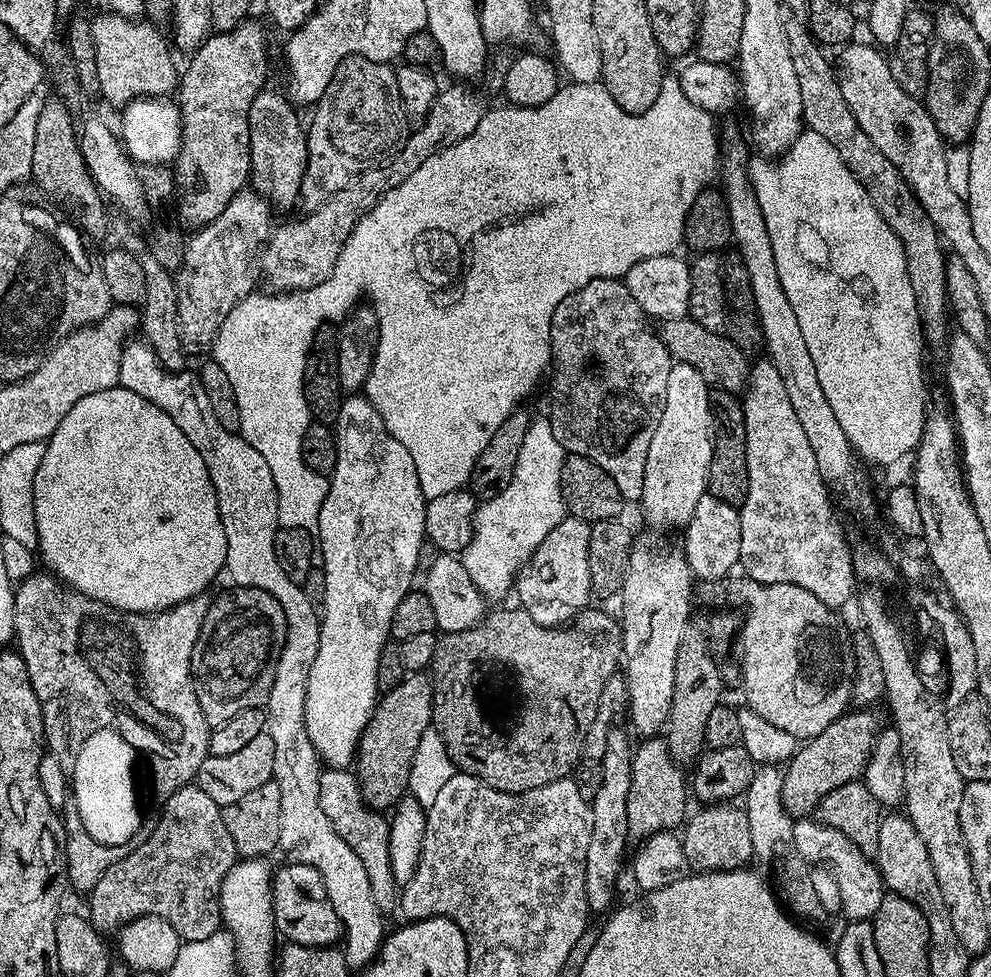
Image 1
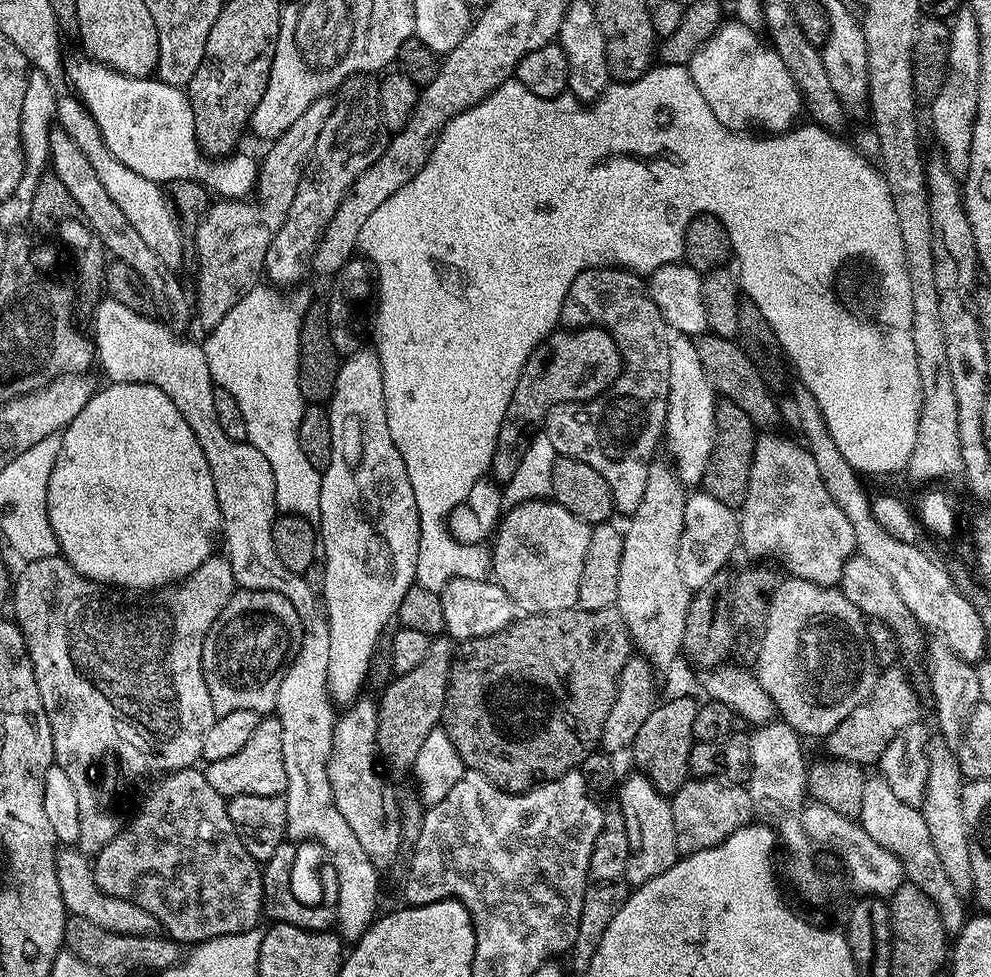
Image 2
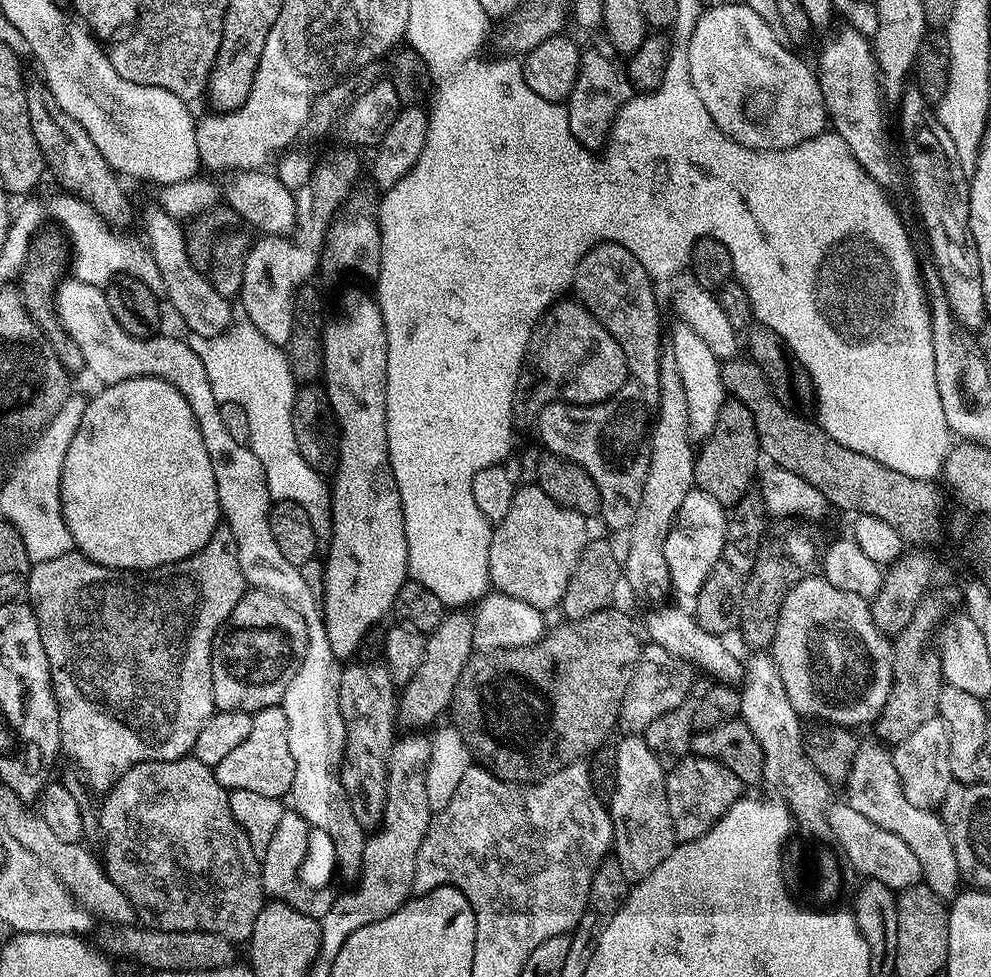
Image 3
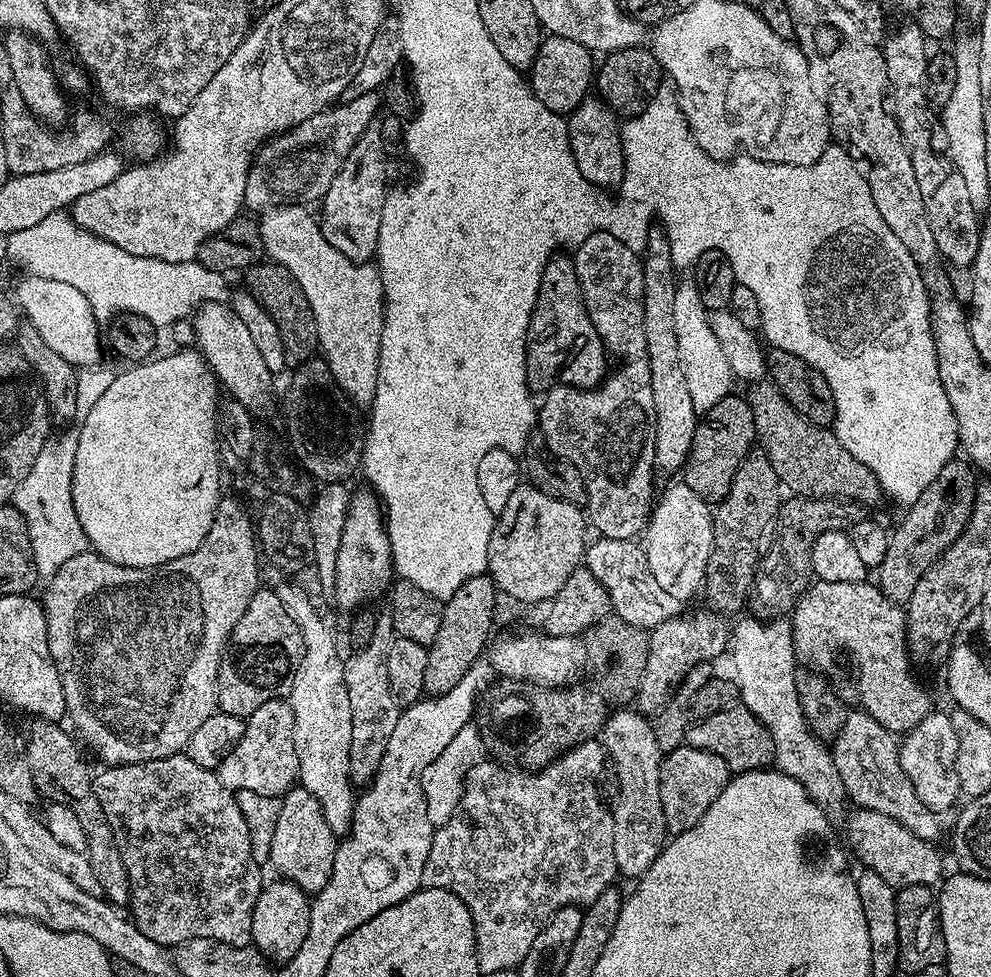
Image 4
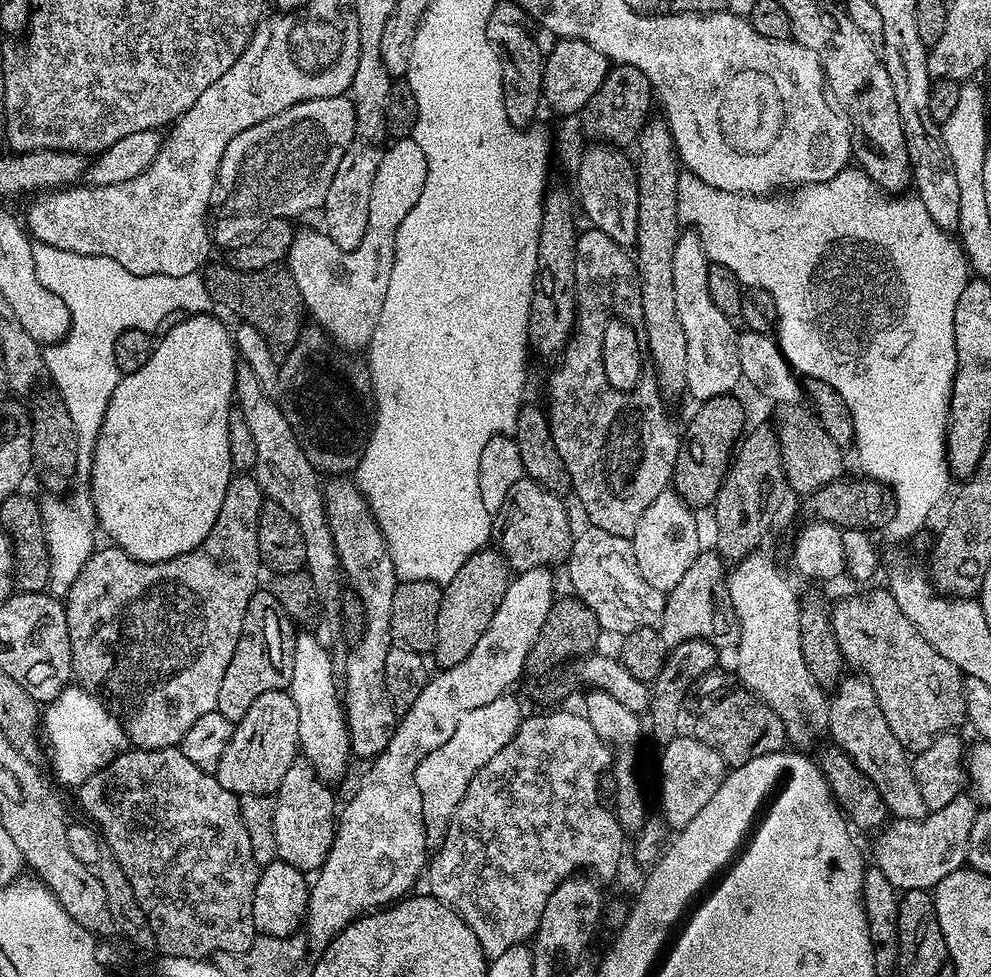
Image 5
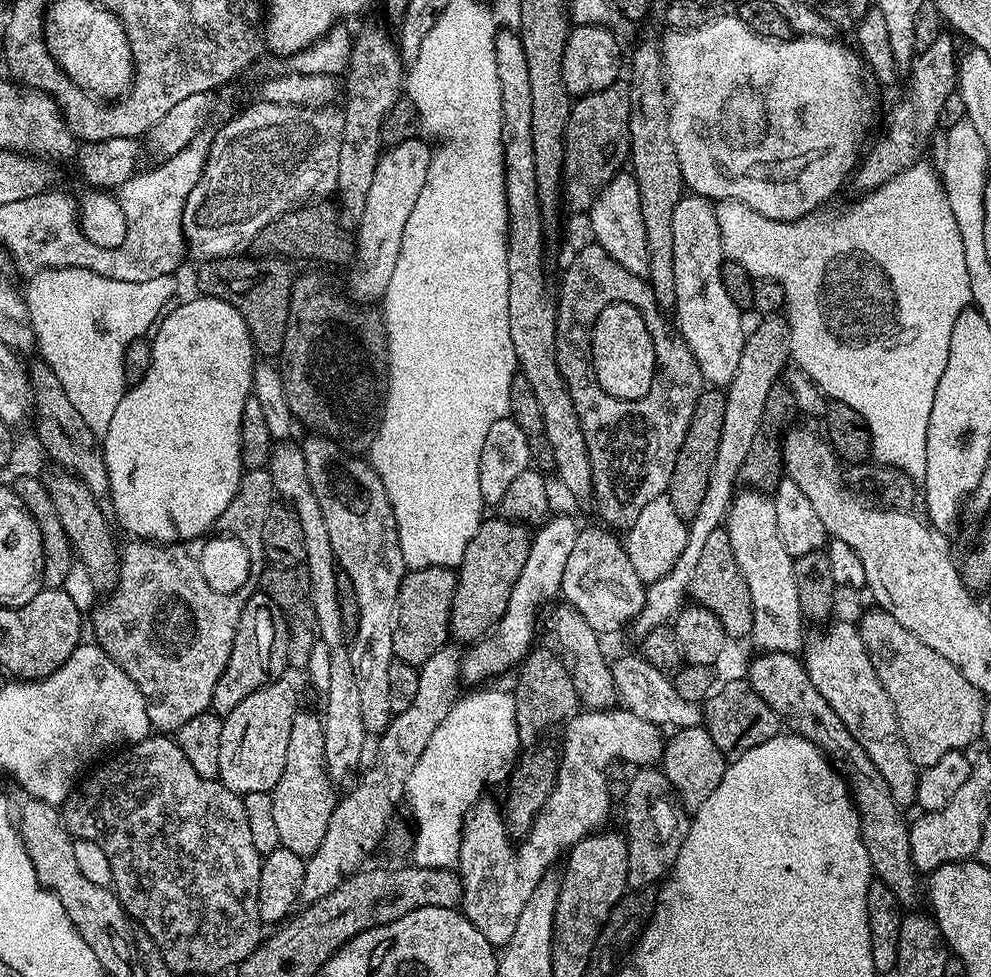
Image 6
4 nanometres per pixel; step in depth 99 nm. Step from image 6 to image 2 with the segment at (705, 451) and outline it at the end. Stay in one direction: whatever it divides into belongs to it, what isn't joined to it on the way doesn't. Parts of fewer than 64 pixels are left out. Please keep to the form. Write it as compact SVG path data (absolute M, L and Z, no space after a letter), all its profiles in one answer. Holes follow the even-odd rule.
M717 399L716 445L702 481L703 491L734 510L740 509L746 502L746 494L750 490L750 466L754 462L757 439L758 429L746 414L746 410L742 410L742 406L736 405L735 402Z

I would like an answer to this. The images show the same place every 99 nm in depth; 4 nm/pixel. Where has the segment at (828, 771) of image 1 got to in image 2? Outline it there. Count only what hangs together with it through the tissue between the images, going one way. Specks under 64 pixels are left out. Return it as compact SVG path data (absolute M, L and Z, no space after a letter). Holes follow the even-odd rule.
M896 666L885 667L880 674L880 681L874 686L872 697L850 718L836 726L829 736L823 737L822 744L833 760L845 760L861 766L879 765L882 754L886 754L895 740L905 735L907 728L912 728L920 720L920 696L916 688L899 672Z

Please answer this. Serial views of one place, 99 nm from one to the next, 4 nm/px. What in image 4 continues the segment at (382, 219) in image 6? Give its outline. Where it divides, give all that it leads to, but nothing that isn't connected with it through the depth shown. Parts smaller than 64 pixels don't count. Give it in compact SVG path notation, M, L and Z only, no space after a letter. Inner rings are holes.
M281 202L273 207L263 209L259 213L258 223L260 233L262 234L262 242L264 243L264 251L269 261L281 264L286 270L290 270L290 274L294 274L294 278L300 287L300 293L306 298L306 302L310 302L310 310L314 310L314 322L318 330L318 348L322 353L322 359L328 363L330 374L334 374L336 384L344 392L345 396L352 401L353 405L364 406L371 405L372 399L376 396L376 387L378 386L378 366L380 365L380 335L384 329L384 287L382 286L382 278L380 277L380 269L375 263L365 262L363 264L355 264L352 260L346 258L342 254L338 254L338 250L334 250L334 246L330 246L330 242L326 242L326 238L320 232L320 225L317 217L312 216L303 208L300 202Z

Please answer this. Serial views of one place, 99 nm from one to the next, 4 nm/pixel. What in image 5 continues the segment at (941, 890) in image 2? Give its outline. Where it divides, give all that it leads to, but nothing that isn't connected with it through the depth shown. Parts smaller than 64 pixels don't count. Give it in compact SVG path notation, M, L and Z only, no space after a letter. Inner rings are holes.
M848 674L841 679L834 689L834 695L828 702L828 718L826 727L831 743L837 744L878 786L878 794L882 794L882 802L889 813L897 820L921 820L929 813L926 802L922 802L922 794L918 791L918 782L912 773L912 760L909 753L894 738L890 726L886 726L886 717L882 714L882 706L878 706L878 698L871 684L859 674Z

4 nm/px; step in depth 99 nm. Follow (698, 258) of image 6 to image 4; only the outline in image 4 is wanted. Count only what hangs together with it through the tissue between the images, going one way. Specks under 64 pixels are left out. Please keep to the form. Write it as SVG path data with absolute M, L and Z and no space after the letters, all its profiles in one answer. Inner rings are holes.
M677 283L674 294L674 334L678 334L678 350L682 353L682 366L686 366L686 386L690 390L690 399L694 401L697 414L707 414L722 398L733 391L734 377L726 354L722 354L722 345L714 338L710 323L710 313L704 307L695 283Z

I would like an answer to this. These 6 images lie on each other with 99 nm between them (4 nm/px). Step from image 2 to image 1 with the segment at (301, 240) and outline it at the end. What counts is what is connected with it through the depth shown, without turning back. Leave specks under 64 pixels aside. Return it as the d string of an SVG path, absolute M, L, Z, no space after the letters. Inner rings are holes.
M347 56L334 70L334 78L330 78L330 86L326 86L313 112L312 125L306 128L308 161L298 201L305 213L325 204L366 170L388 163L410 135L410 117L398 94L396 68L369 56Z

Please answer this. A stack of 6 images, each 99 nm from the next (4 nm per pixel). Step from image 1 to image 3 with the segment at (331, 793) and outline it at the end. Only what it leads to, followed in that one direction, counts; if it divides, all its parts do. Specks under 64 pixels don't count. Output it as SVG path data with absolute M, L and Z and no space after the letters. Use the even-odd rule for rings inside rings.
M359 662L343 669L338 686L338 706L346 726L344 761L340 763L340 781L348 795L354 818L365 830L372 830L384 819L388 756L397 739L398 687L380 662Z

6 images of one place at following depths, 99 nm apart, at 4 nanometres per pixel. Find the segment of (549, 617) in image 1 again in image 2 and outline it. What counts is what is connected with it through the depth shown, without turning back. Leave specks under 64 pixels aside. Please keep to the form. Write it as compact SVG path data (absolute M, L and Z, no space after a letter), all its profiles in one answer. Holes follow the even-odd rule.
M551 498L515 504L504 514L491 541L491 579L502 586L521 613L547 614L575 608L592 530L593 525Z

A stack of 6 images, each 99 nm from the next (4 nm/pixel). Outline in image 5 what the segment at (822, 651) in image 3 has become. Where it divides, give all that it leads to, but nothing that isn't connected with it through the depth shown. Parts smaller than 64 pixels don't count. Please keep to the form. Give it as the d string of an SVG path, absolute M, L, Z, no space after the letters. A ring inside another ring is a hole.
M876 588L873 592L860 592L857 596L848 596L845 600L833 603L832 629L838 638L840 654L845 665L865 677L871 684L878 698L878 706L882 706L882 714L886 717L886 726L894 733L894 738L904 747L905 752L915 754L921 752L934 742L941 732L955 729L955 724L964 724L964 681L965 677L950 662L950 658L942 658L926 638L906 618L894 602L891 591Z

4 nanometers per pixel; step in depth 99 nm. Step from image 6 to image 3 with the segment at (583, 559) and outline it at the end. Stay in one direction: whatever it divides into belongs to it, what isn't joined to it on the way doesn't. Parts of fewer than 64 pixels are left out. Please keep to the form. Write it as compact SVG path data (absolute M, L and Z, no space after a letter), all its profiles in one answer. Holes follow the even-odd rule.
M660 606L647 616L646 630L647 639L651 643L662 646L674 658L693 664L695 669L700 668L719 683L734 686L744 677L743 661L739 661L737 656L728 650L721 635L702 630L691 611L686 612L676 606Z

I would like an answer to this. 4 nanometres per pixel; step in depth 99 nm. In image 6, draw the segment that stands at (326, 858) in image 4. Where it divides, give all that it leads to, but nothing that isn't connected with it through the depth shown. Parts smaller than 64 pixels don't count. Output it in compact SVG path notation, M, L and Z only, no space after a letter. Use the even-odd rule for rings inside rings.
M297 711L290 722L286 766L282 766L282 778L278 778L276 787L271 791L278 838L283 847L307 858L316 853L318 846L322 846L322 838L326 838L326 826L330 826L332 812L338 803L338 795L332 788L335 788L334 782L329 778L326 766L324 721L319 715Z

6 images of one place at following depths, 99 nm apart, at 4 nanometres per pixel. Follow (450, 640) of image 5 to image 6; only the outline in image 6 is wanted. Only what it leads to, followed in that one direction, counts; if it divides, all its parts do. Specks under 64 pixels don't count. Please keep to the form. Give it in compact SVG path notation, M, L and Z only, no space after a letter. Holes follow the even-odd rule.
M485 519L481 523L474 538L470 538L470 546L466 546L466 554L456 572L448 631L451 639L460 646L471 646L485 639L502 614L506 614L510 590L514 590L514 582L518 582L518 574L522 574L522 566L526 566L526 554L532 545L532 536L525 525L514 520L495 519Z

